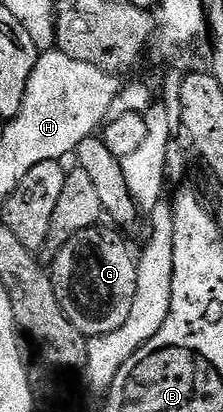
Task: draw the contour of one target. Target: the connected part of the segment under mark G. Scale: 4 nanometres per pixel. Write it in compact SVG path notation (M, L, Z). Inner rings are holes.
M98 224L73 234L52 259L55 296L59 296L59 304L67 320L71 320L71 324L75 324L86 339L123 328L123 324L127 324L127 316L131 316L131 304L135 304L137 258L129 251L121 235L124 233L120 229L112 229Z

